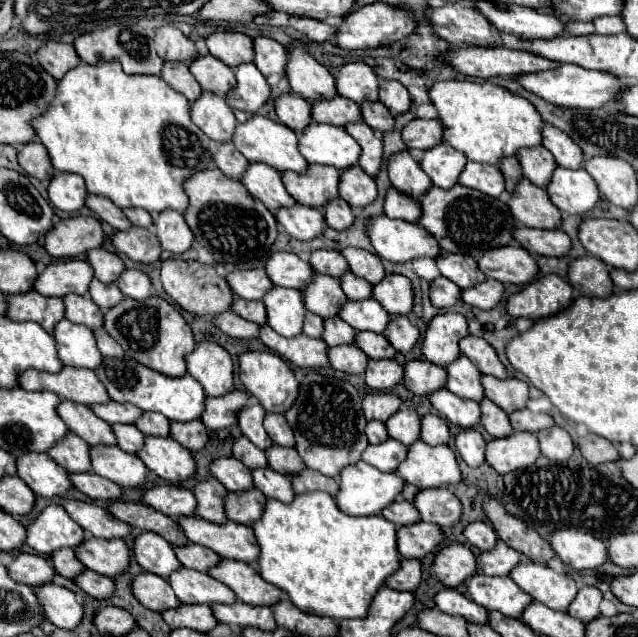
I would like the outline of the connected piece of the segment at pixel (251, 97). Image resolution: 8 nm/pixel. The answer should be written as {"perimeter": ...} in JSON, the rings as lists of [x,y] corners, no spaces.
{"perimeter":[[[238,64],[234,68],[236,86],[226,94],[230,108],[254,114],[270,96],[270,86],[254,64]]]}

